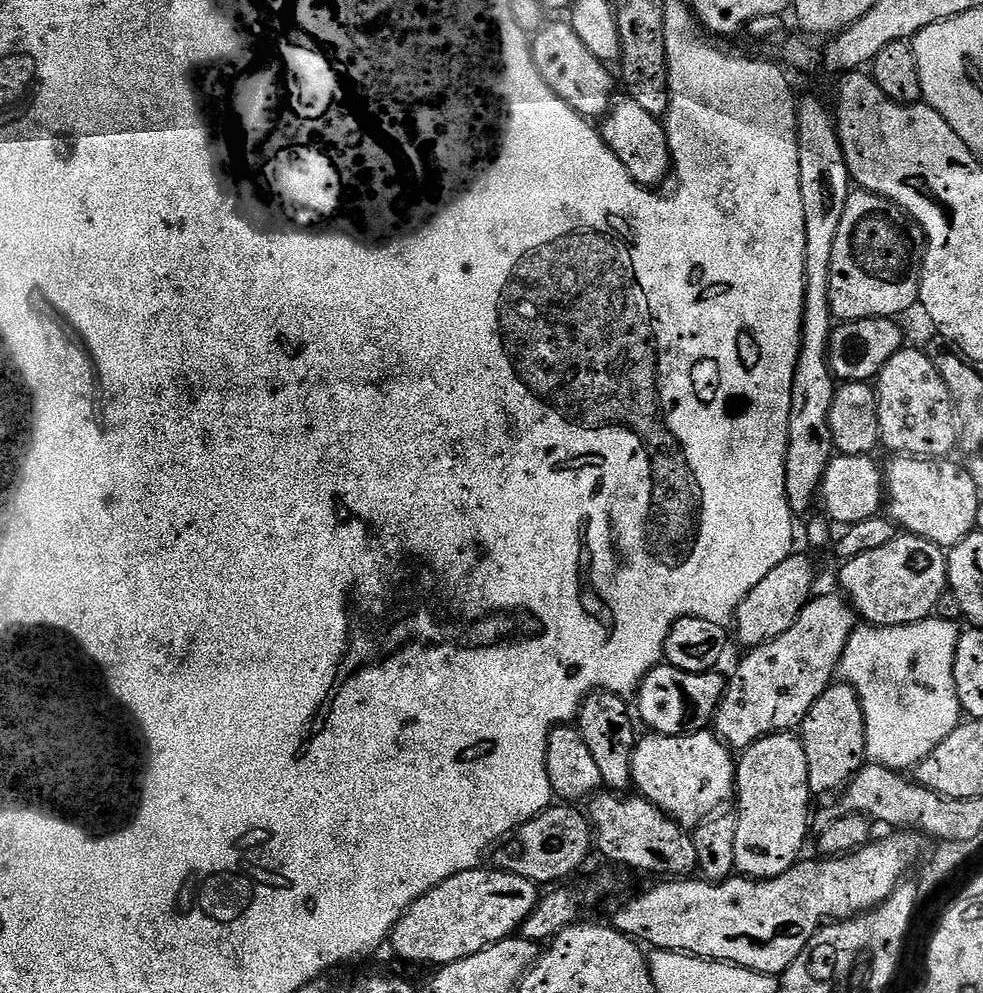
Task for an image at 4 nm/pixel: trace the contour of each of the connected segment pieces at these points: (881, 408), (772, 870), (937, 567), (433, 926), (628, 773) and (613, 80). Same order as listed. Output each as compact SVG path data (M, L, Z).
M901 347L900 351L880 368L880 375L874 381L878 402L878 430L880 444L888 447L892 454L919 456L925 460L938 460L951 457L958 448L958 425L956 407L952 404L952 391L942 374L936 369L935 359L916 348Z
M774 732L743 749L735 765L736 872L750 880L778 878L798 863L808 840L808 807L814 797L808 785L806 750L799 735Z
M898 534L878 550L845 559L842 566L844 569L840 572L839 591L843 593L848 604L854 609L855 615L863 623L874 624L877 628L902 626L929 619L935 613L938 598L942 598L942 594L948 588L948 558L945 549L921 536Z
M492 866L471 868L468 872L454 874L454 878L446 878L446 882L413 902L404 917L392 928L390 945L396 951L397 958L408 964L453 964L470 958L470 954L478 954L478 950L486 946L497 944L519 933L541 897L538 886L526 878L518 878L518 874L502 872Z
M597 690L590 693L580 706L578 727L594 763L602 773L603 787L608 790L624 790L624 787L629 787L632 784L632 752L636 749L638 739L637 725L629 701L613 692Z
M545 23L535 34L530 47L532 61L538 66L538 74L542 74L546 86L550 86L550 90L554 90L554 94L558 94L558 98L562 98L562 102L566 102L579 116L600 118L612 107L616 88L618 92L617 77L607 63L600 61L586 48L571 23Z

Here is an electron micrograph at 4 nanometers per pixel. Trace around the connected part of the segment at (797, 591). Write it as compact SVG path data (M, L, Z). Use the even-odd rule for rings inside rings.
M793 554L778 562L778 566L774 566L774 570L770 570L770 574L766 574L766 578L762 578L762 582L758 582L754 590L750 590L746 598L736 607L735 643L737 640L742 649L751 650L760 644L768 644L786 633L786 630L794 625L799 612L812 600L814 592L811 592L811 588L815 580L816 572L812 569L811 562L804 556Z

